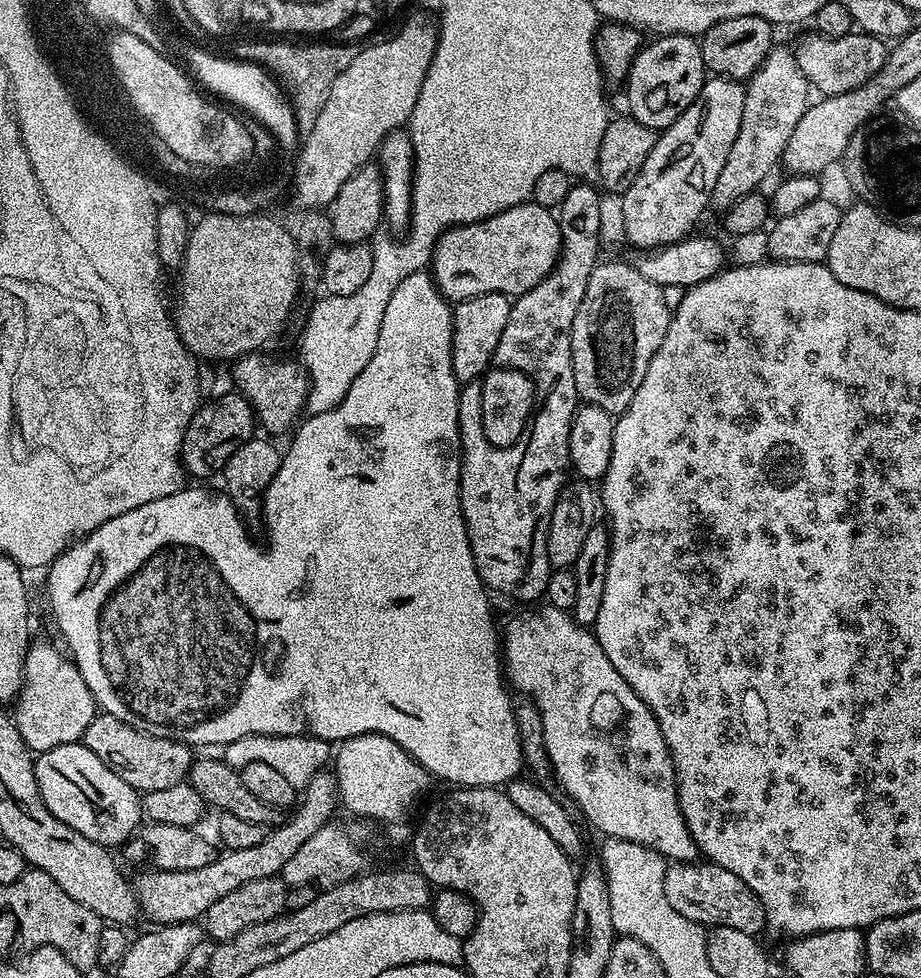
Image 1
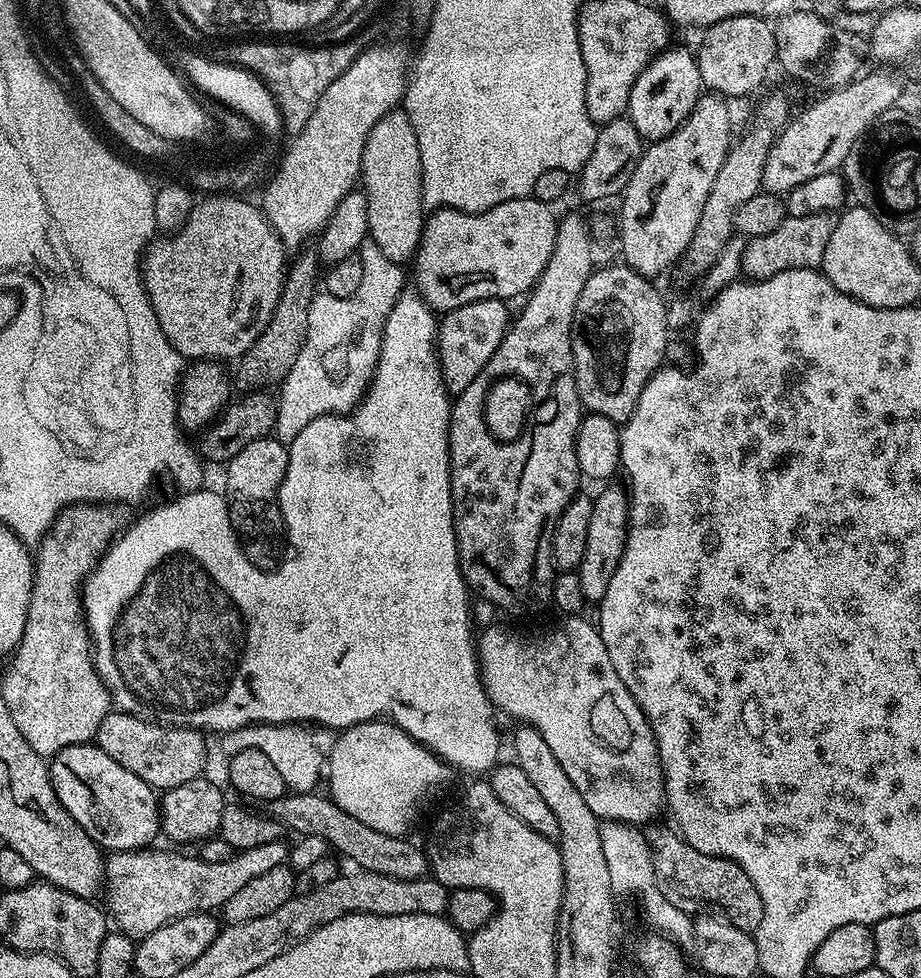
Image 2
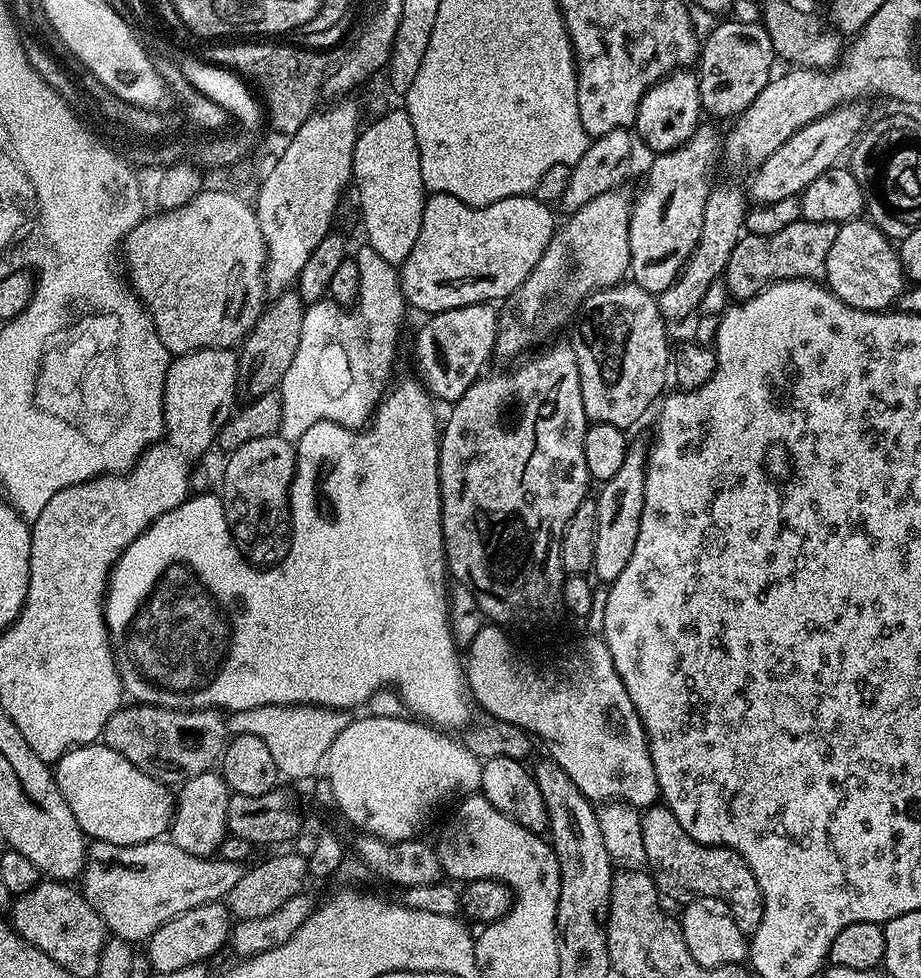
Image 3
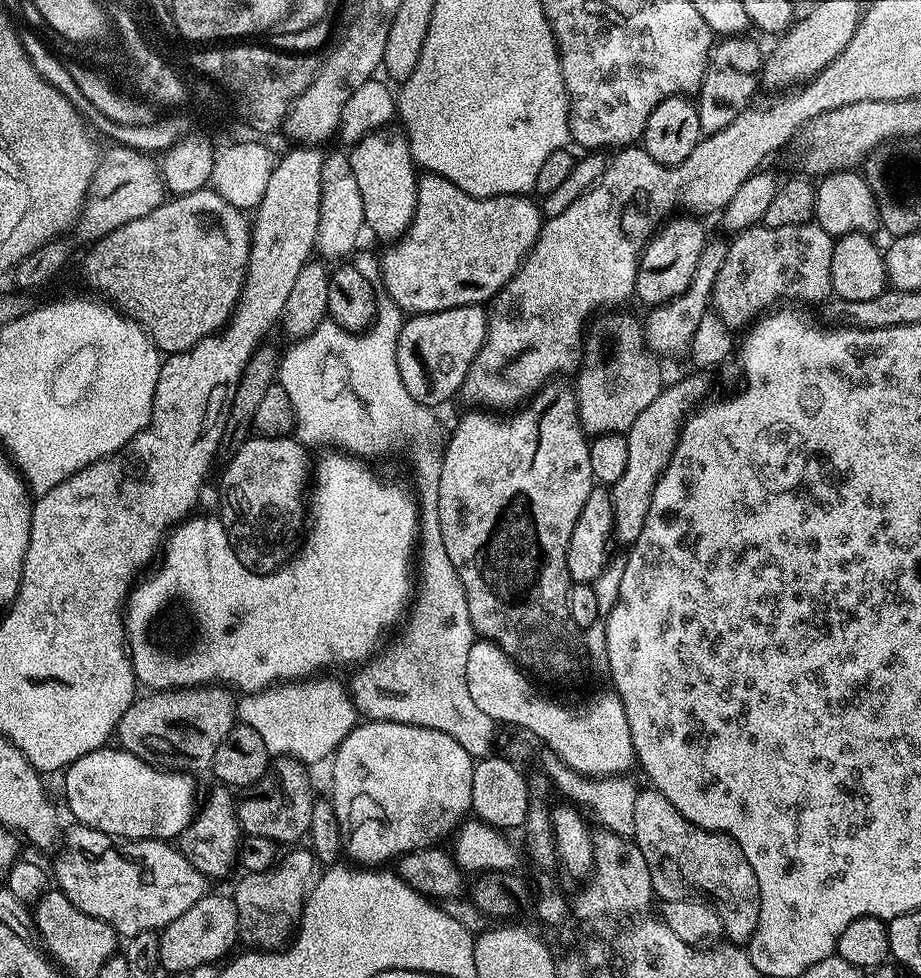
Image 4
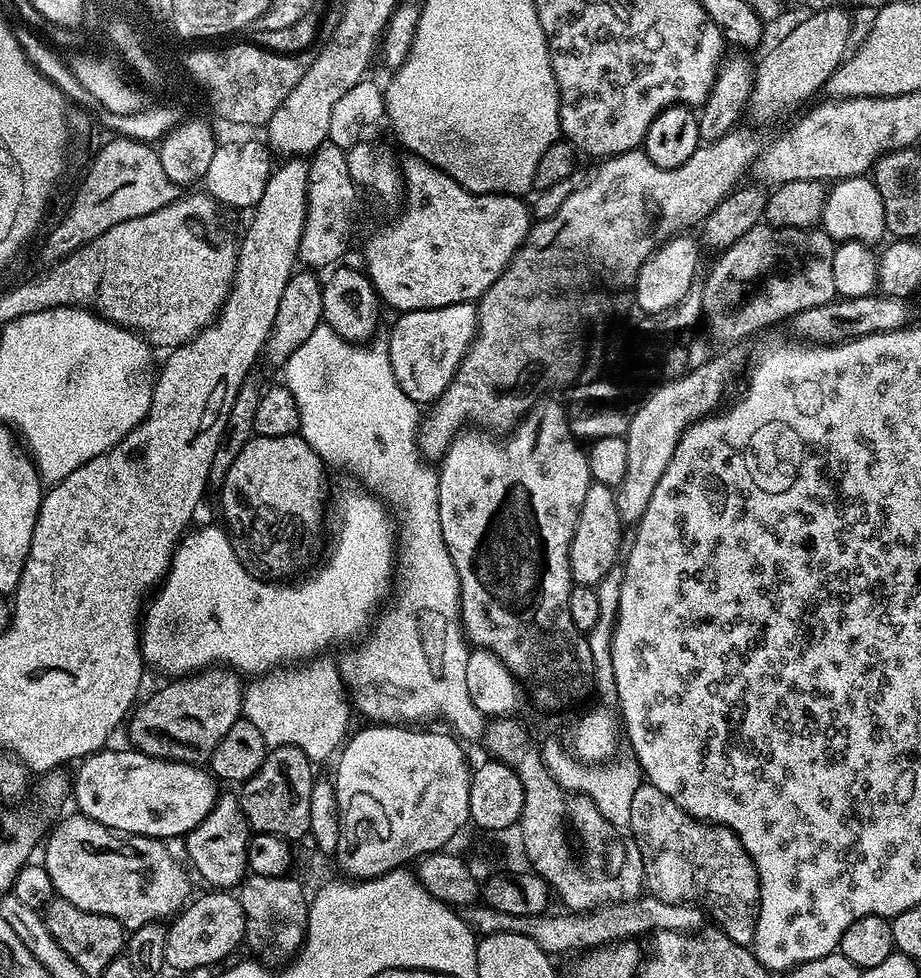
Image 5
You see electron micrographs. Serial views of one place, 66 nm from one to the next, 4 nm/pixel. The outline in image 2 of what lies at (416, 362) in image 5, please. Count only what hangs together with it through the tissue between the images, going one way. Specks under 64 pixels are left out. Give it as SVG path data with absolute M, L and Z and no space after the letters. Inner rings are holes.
M479 300L470 302L466 306L458 306L452 312L445 312L439 317L436 330L436 357L440 360L440 373L444 379L444 386L449 393L458 394L474 382L474 378L484 376L484 367L490 358L500 352L500 344L510 327L509 305L502 300Z

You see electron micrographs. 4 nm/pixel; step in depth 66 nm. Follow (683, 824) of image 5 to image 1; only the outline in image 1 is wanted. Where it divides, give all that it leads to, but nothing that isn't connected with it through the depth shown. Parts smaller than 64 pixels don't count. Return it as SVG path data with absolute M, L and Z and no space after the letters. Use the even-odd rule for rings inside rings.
M676 862L665 871L664 889L666 898L670 898L670 906L678 910L686 918L690 918L701 926L719 926L742 930L742 934L756 936L765 931L764 907L762 902L738 878L738 874L730 874L722 866L711 862Z

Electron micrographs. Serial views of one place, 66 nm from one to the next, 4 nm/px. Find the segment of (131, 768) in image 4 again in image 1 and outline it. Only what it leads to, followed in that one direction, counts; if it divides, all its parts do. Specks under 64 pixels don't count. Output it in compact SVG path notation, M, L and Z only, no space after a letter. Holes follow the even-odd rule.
M82 742L54 746L54 750L46 750L35 757L36 781L42 794L42 802L46 802L46 810L54 814L66 826L78 830L86 838L105 846L123 846L132 839L134 833L142 824L142 796L135 788L131 788L98 754L93 754Z

